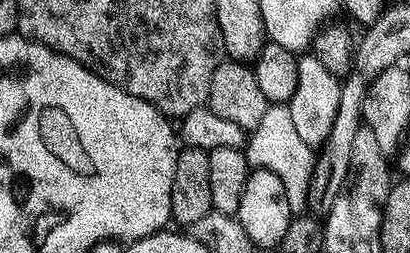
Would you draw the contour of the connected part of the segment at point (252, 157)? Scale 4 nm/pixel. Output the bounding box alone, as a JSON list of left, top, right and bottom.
[243,105,315,215]

